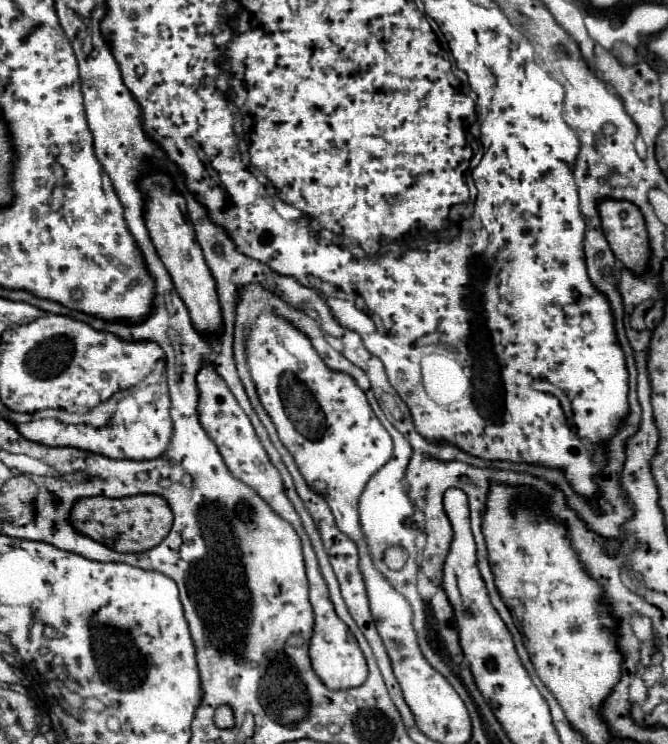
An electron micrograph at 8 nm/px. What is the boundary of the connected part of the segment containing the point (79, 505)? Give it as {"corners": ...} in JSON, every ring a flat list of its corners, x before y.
{"corners":[[137,494,127,498,105,498,89,496,79,498,69,516,73,528,97,542,111,540,113,550,117,552,145,552,157,546,173,526,173,512,161,496,155,494]]}

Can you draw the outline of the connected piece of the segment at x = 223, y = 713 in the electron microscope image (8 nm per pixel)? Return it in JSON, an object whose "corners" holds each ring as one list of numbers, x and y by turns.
{"corners":[[219,706,215,712,215,724,219,728,231,728,233,726,233,712,229,706]]}

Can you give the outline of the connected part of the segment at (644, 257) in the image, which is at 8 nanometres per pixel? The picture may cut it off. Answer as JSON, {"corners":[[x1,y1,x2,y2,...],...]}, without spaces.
{"corners":[[601,200,597,204,599,216,601,216,601,226,605,232,605,238,613,250,613,254,621,260,621,264,629,270,633,270,635,274,641,274,647,268,649,262,649,240,647,240,647,230,645,230,645,220,641,210,627,200]]}

